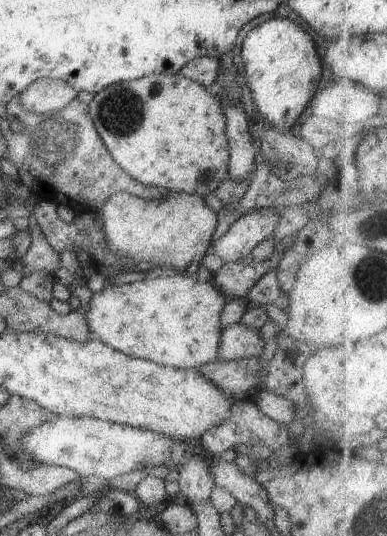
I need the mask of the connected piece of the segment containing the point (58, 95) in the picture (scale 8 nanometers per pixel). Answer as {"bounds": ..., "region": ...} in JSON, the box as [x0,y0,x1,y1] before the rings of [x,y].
{"bounds":[18,79,77,115],"region":[[[62,79],[32,81],[18,96],[24,109],[39,115],[57,113],[77,98],[77,90]]]}

